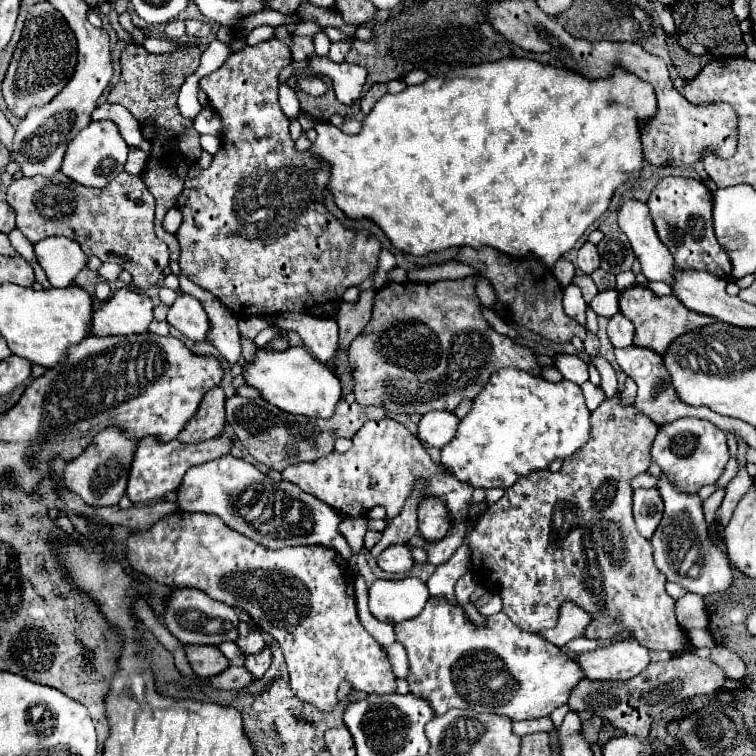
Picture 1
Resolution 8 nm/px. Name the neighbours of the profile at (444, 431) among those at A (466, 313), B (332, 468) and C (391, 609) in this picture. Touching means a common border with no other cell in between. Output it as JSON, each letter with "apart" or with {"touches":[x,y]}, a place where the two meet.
{"A":{"touches":[438,410]},"B":{"touches":[419,441]},"C":"apart"}

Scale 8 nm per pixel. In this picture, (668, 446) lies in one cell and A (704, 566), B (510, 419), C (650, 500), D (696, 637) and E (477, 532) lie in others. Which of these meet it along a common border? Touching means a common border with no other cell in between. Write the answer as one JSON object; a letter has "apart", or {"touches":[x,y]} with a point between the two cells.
{"A":{"touches":[677,484]},"B":"apart","C":"apart","D":"apart","E":{"touches":[651,444]}}

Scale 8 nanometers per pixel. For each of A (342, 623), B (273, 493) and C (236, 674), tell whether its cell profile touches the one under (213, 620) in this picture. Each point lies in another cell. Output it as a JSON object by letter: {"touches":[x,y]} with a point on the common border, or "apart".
{"A":{"touches":[206,594]},"B":"apart","C":"apart"}

